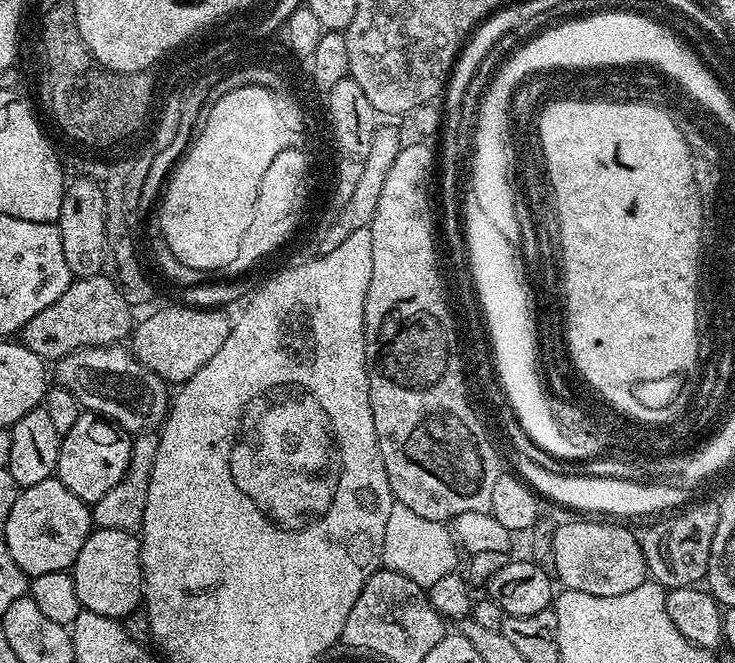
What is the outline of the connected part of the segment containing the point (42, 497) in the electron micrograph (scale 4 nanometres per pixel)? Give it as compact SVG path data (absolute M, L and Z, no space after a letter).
M53 478L23 489L17 495L6 518L6 546L10 546L10 558L18 562L29 578L38 574L67 572L92 531L91 507L70 494L60 479Z

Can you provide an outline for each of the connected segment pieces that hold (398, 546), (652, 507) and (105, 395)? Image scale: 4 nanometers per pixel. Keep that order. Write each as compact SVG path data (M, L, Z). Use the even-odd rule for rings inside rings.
M393 503L390 519L386 521L386 538L382 564L385 569L397 571L411 581L427 586L438 578L457 571L458 544L453 533L441 521L422 518L406 506Z
M517 455L515 461L517 468L515 471L527 480L541 497L549 496L554 503L565 504L566 507L573 508L576 511L573 513L576 514L599 514L604 518L652 515L655 517L657 514L667 513L685 503L685 501L683 502L683 490L675 488L676 484L672 482L645 482L618 477L571 476L565 475L559 470L544 469L526 456ZM596 512L601 512L601 514ZM655 512L660 513L655 514Z
M124 346L79 348L77 352L55 361L54 380L59 387L70 390L70 394L78 398L81 409L111 420L129 434L159 429L168 416L168 381L154 374L154 370L147 368Z

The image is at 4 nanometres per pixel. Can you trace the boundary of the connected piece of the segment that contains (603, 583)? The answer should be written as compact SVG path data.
M596 518L572 519L576 520L557 527L550 537L551 567L555 579L559 583L561 580L565 589L594 594L598 598L614 598L614 594L626 594L646 583L648 567L635 531L632 533L630 529L623 528L620 522L601 522Z

